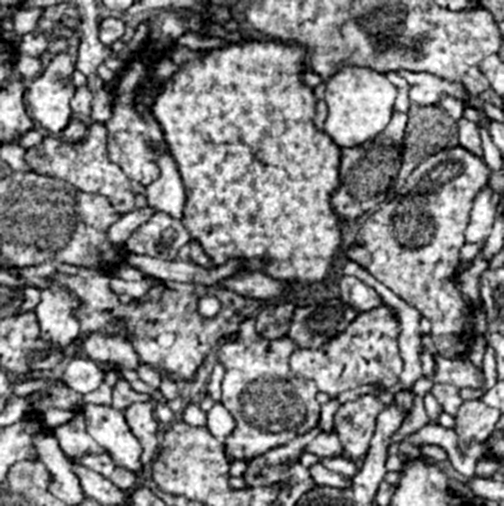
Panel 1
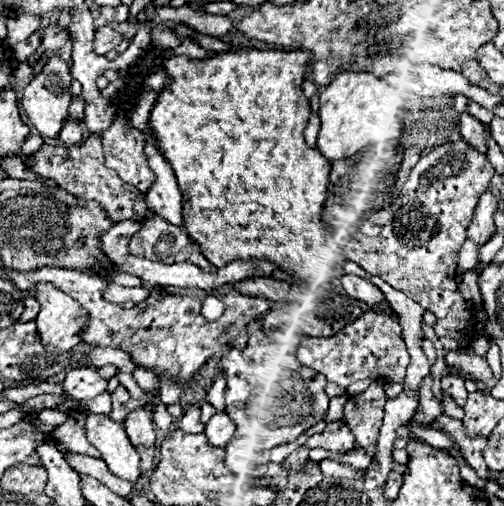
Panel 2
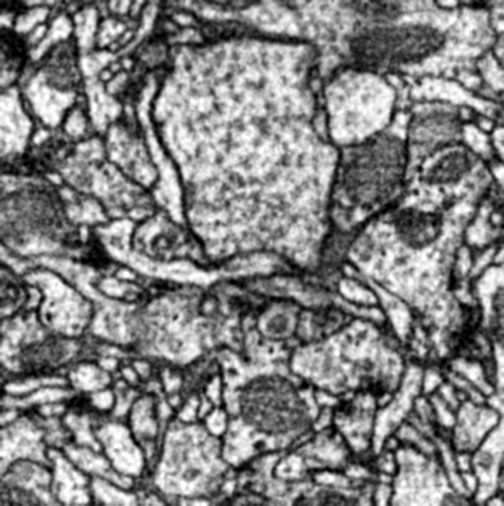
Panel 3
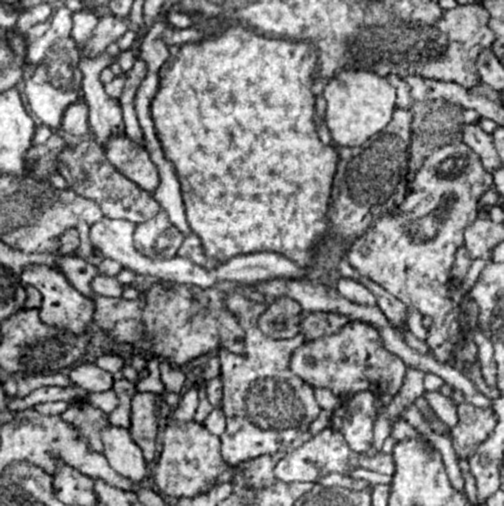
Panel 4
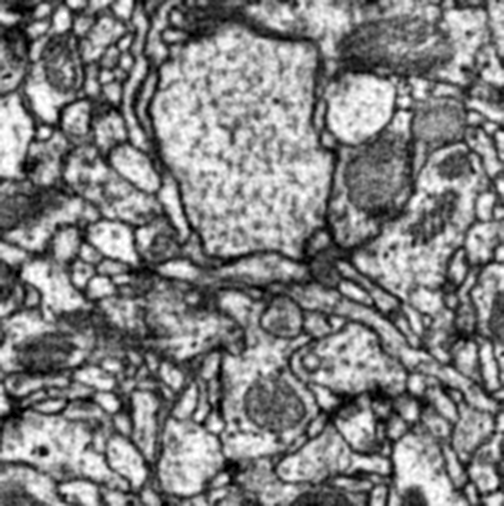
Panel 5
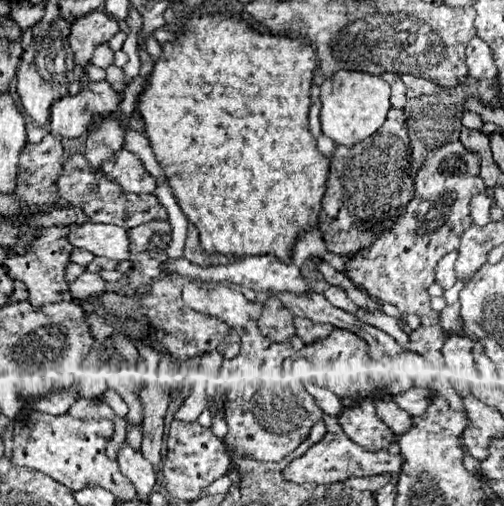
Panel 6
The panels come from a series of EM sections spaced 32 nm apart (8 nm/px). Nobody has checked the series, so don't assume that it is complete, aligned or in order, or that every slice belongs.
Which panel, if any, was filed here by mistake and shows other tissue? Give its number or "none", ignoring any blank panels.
none

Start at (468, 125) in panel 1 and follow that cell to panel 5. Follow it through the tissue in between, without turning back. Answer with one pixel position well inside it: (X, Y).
(476, 138)

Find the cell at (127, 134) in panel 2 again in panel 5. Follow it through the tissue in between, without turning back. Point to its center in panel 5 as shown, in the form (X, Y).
(130, 163)

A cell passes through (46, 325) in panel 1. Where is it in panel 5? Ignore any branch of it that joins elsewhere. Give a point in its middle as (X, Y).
(49, 272)

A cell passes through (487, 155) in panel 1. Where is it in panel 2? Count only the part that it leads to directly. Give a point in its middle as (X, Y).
(495, 157)

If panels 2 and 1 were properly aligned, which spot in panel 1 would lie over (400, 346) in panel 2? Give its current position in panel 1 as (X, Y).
(393, 352)

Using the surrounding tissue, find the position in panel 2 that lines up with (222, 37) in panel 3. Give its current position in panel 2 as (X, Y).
(221, 48)

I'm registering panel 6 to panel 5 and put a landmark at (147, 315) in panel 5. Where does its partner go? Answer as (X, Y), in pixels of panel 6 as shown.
(146, 312)

